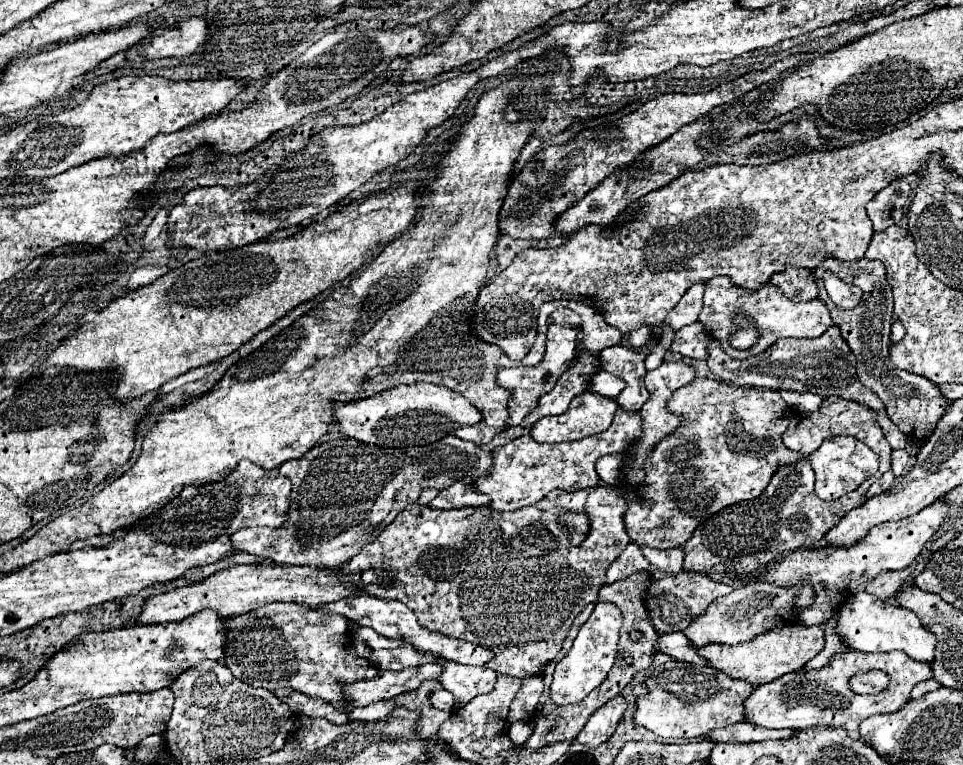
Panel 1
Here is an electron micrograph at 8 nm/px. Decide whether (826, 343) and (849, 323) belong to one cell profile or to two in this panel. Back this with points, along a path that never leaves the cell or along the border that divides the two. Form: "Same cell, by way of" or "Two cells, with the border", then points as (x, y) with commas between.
Two cells, with the border (834, 325), (839, 326), (841, 336), (847, 341), (848, 347), (851, 348), (855, 355), (856, 373), (861, 384), (863, 384)

